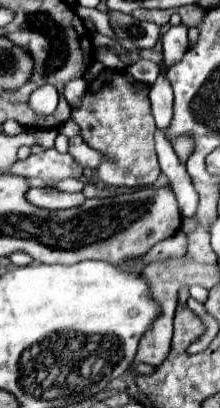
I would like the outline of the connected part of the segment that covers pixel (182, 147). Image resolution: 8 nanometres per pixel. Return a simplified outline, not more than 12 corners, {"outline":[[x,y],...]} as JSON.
{"outline":[[190,134],[174,138],[172,148],[180,162],[194,152],[194,138]]}

